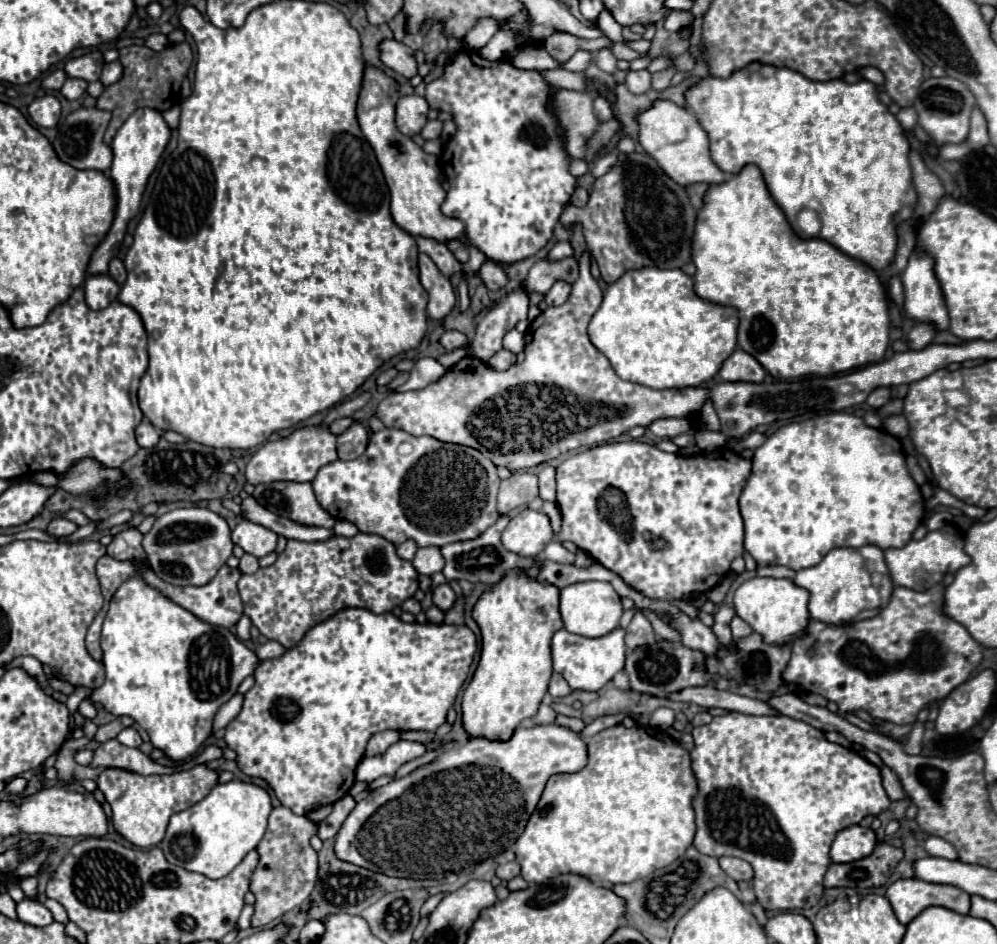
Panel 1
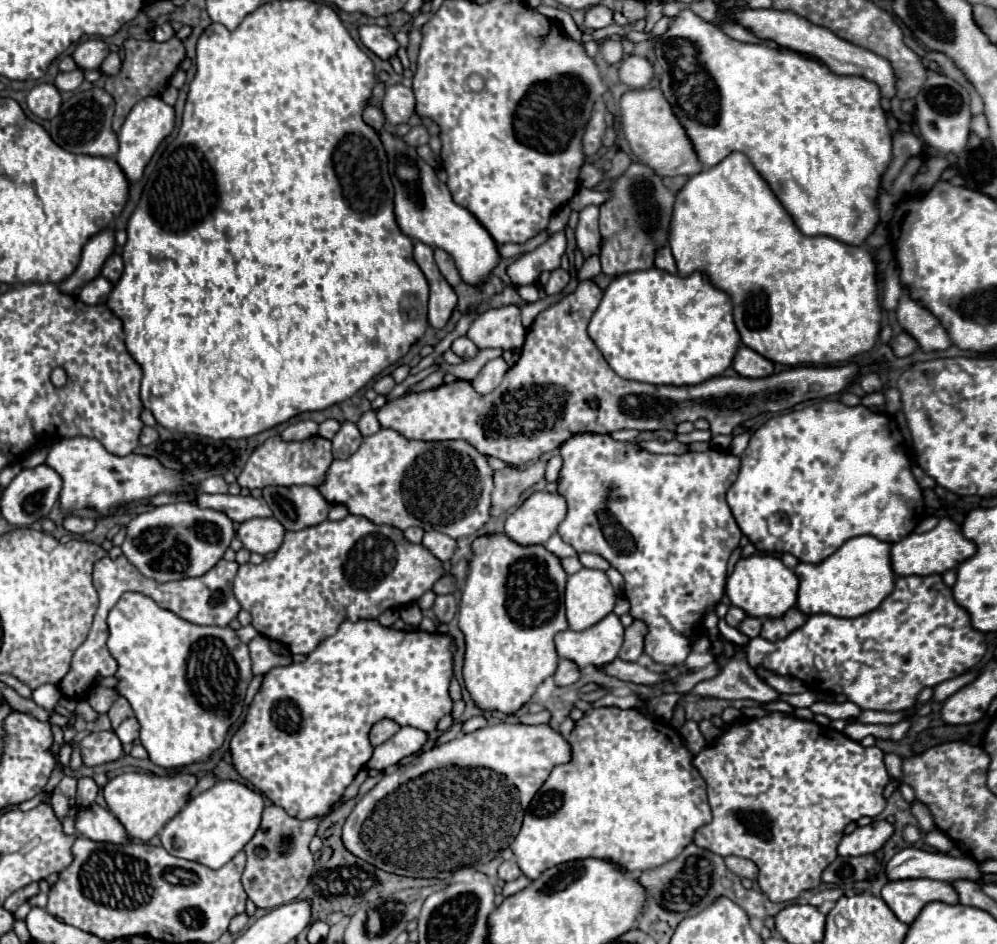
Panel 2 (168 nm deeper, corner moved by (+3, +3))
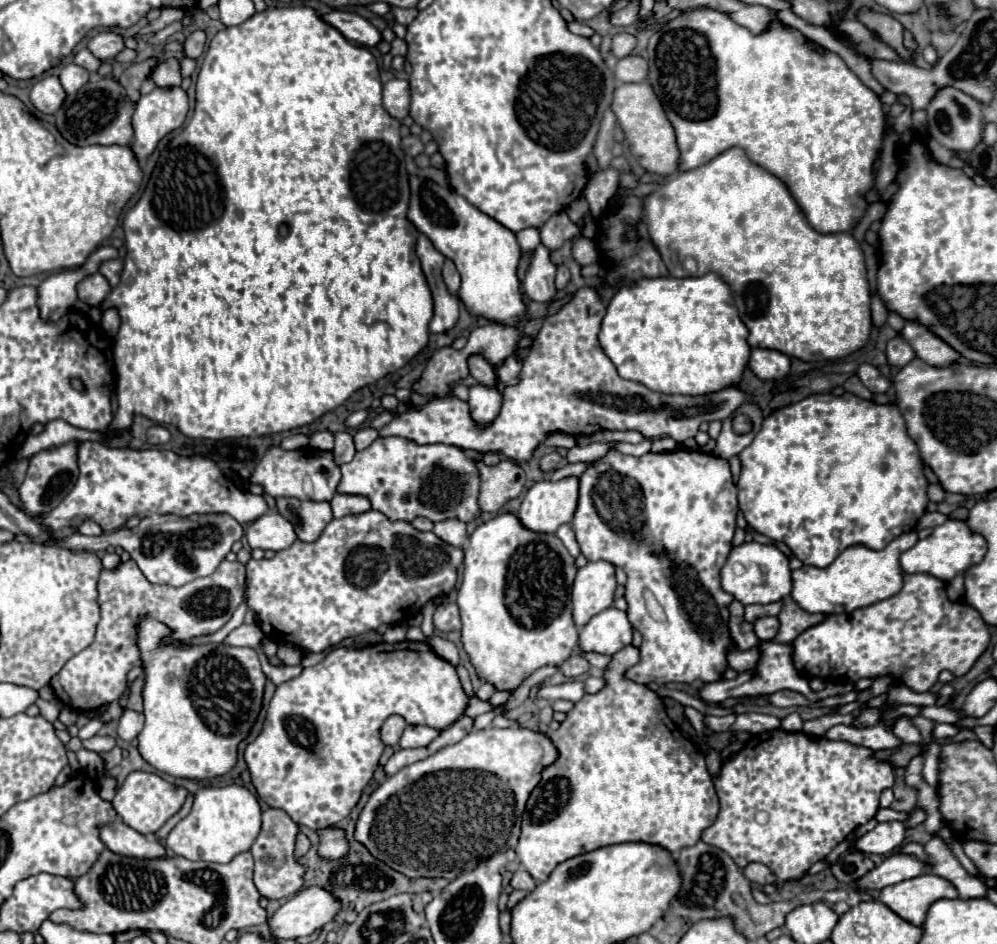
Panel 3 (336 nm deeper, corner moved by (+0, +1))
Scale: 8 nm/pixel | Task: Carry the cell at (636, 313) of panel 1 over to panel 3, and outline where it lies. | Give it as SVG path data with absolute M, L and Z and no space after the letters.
M709 272L697 278L641 278L621 286L607 306L599 344L621 378L641 382L655 392L699 396L739 384L751 352L747 336L749 332L737 314L729 286L717 274Z

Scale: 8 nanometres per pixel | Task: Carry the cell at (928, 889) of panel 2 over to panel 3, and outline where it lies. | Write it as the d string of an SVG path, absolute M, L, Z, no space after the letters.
M923 874L887 886L879 896L885 906L889 906L895 914L911 922L913 926L921 926L925 922L929 906L941 898L957 898L957 890L953 888L953 884L949 884L949 880L935 874Z

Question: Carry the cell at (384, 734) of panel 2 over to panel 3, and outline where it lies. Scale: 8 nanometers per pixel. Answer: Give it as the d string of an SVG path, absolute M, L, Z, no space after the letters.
M391 716L391 718L387 718L387 720L383 722L383 726L381 726L381 742L383 742L385 746L397 748L399 738L401 738L405 726L407 726L407 722L405 722L401 716Z

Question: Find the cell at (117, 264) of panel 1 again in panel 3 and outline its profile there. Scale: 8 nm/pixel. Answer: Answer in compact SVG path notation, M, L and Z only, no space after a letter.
M107 260L99 266L99 272L109 280L111 288L115 288L119 284L121 278L121 270L123 270L123 262L121 260Z

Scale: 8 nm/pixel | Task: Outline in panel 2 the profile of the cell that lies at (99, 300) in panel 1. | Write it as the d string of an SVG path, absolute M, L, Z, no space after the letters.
M96 276L92 282L88 282L88 284L82 288L82 292L78 294L78 298L80 298L82 302L90 304L90 306L94 306L94 304L104 304L106 298L108 298L108 294L110 294L110 290L112 290L112 282L106 280L106 278L102 278L102 276Z

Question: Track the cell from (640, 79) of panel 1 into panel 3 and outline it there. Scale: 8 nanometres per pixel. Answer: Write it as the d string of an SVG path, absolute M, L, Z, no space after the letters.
M625 56L617 62L615 78L619 82L645 82L649 76L649 64L641 56Z

